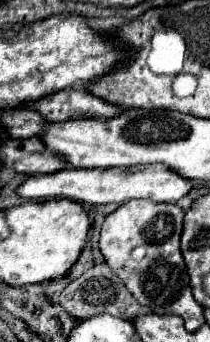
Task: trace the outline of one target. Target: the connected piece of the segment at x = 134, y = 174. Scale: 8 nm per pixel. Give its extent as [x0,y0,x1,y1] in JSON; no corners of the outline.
[16,166,192,204]

